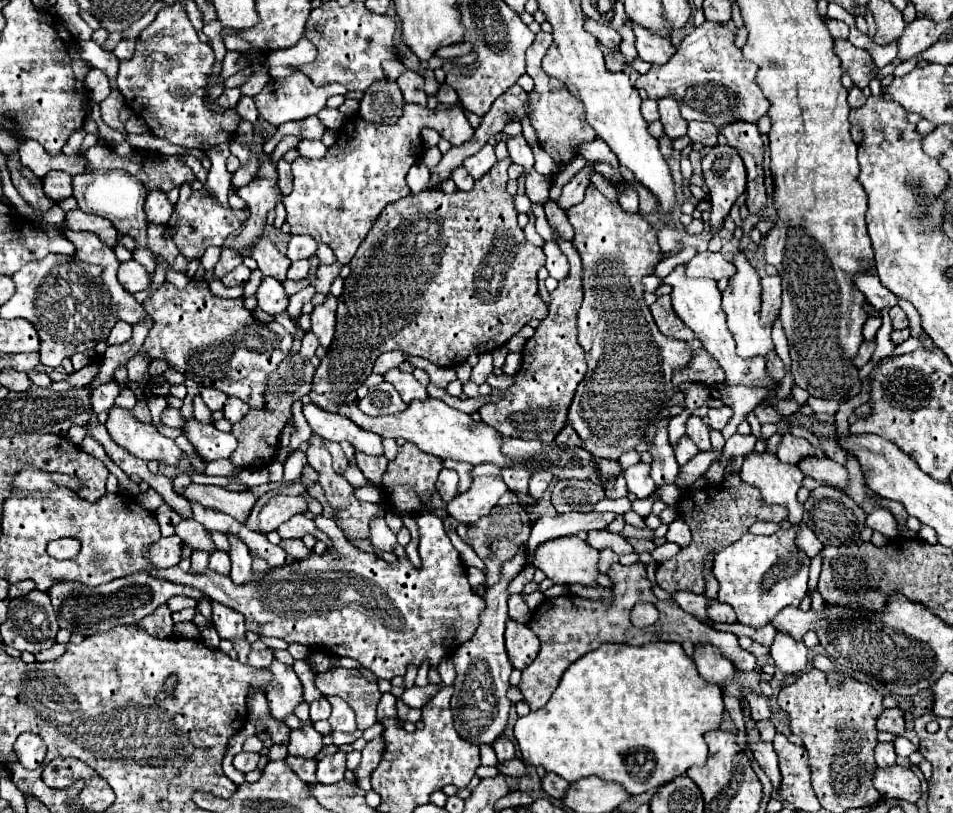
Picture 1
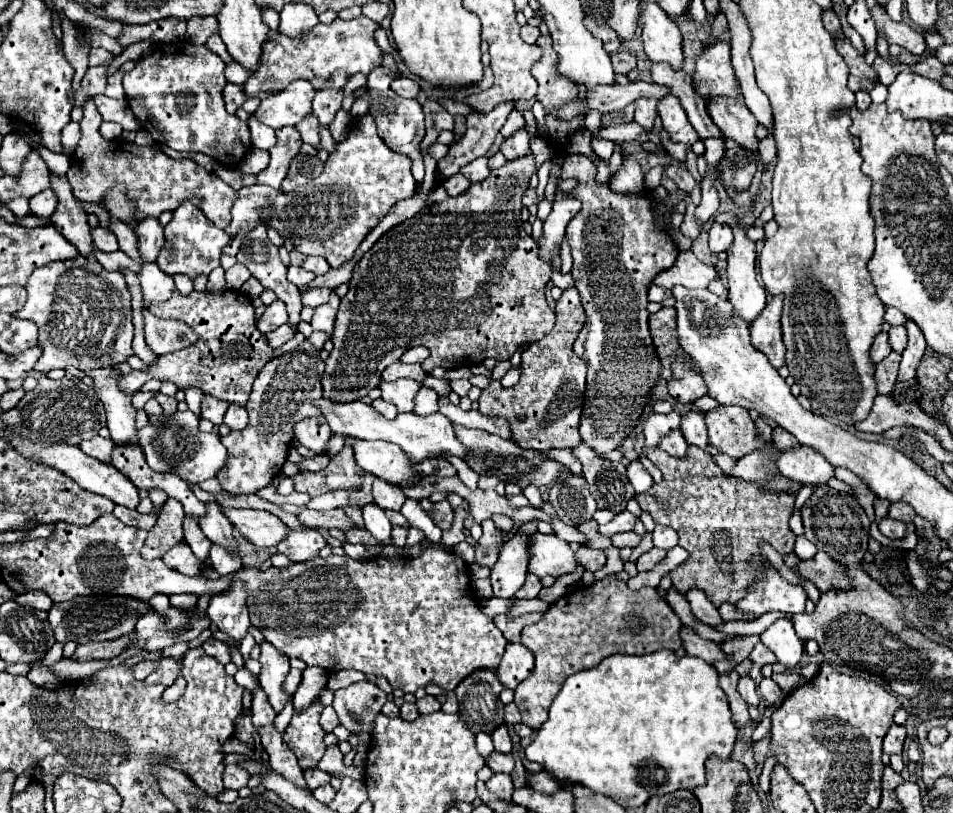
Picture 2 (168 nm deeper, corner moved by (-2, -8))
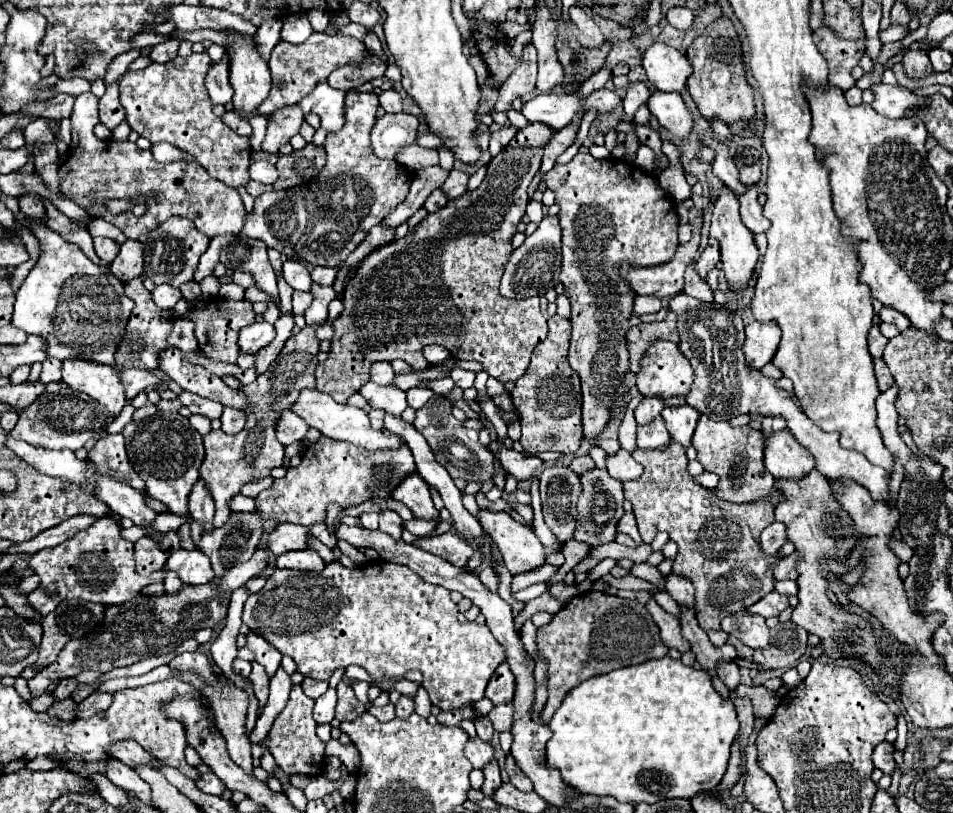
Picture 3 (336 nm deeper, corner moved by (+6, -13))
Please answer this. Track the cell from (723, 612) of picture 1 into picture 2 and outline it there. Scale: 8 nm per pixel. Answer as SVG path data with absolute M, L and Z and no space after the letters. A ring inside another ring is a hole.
M690 589L686 593L686 599L688 599L690 609L692 609L692 613L694 613L696 619L700 619L706 625L718 625L718 623L722 623L720 615L718 615L718 609L712 607L712 603L708 601L708 597L704 595L702 589Z

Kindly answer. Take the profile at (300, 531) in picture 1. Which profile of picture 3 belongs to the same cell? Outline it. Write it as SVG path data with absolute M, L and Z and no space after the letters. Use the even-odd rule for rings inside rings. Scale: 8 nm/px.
M306 548L306 550L294 550L278 556L276 566L288 570L322 570L324 560L314 550Z

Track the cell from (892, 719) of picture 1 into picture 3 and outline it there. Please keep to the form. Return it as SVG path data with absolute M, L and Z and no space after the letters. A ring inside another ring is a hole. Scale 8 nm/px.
M880 742L876 748L874 748L874 766L880 768L884 774L892 774L894 768L896 768L896 762L894 762L894 746L890 742Z

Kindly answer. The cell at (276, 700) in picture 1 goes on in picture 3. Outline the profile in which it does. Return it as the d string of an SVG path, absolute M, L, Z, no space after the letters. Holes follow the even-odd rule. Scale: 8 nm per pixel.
M250 632L246 640L248 640L246 646L254 652L254 660L256 660L258 664L262 664L262 666L266 668L268 678L272 678L272 676L276 674L278 666L280 666L282 654L280 654L274 646L270 646L262 636L256 636L254 632Z

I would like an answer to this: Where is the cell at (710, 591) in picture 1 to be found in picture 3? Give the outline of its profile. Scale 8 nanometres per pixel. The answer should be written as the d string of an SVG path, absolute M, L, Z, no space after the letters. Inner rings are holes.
M746 610L730 614L722 620L722 630L736 636L750 648L768 648L770 646L770 628L762 616L754 616Z

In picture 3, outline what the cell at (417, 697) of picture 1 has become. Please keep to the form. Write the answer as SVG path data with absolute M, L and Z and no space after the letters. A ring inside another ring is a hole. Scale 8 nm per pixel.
M418 688L418 694L414 696L414 712L424 716L424 718L428 718L430 716L430 708L432 708L432 704L430 704L430 698L428 698L426 690Z

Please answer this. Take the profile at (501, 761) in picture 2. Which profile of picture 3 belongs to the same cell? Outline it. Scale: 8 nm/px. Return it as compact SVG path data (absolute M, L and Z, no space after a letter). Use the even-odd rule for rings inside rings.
M476 736L476 738L470 738L470 740L468 740L468 744L466 744L466 748L464 748L464 754L466 754L466 758L470 760L470 764L472 764L474 768L482 770L486 764L492 762L492 758L494 758L494 748L492 748L490 744L478 740L478 736Z

